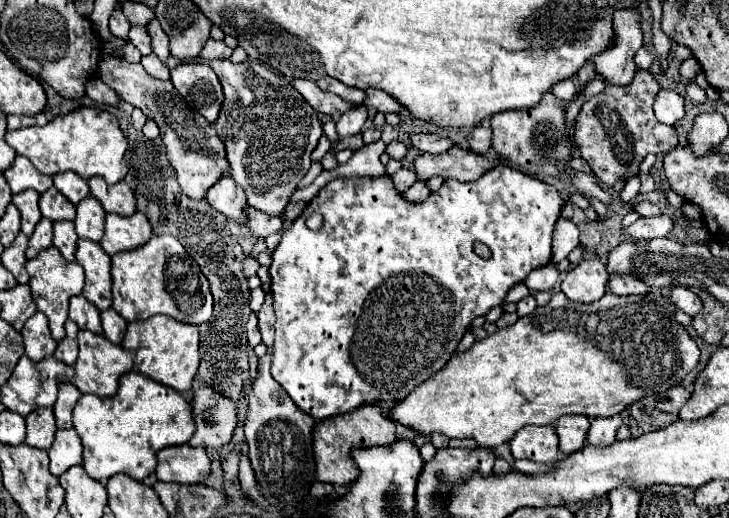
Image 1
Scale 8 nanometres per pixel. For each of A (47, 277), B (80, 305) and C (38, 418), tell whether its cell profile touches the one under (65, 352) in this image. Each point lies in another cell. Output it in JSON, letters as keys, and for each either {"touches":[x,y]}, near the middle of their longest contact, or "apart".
{"A":{"touches":[65,331]},"B":{"touches":[74,322]},"C":"apart"}

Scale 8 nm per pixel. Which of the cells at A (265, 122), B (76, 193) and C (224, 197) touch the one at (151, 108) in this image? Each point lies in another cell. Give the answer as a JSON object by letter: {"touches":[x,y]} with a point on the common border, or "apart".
{"A":{"touches":[224,147]},"B":"apart","C":{"touches":[214,184]}}

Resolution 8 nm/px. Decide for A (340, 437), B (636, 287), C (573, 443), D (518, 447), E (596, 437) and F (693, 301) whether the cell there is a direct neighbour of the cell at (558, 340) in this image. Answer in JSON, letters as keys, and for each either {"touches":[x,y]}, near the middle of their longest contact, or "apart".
{"A":{"touches":[391,417]},"B":{"touches":[629,294]},"C":{"touches":[571,414]},"D":{"touches":[530,425]},"E":{"touches":[605,417]},"F":{"touches":[672,302]}}

